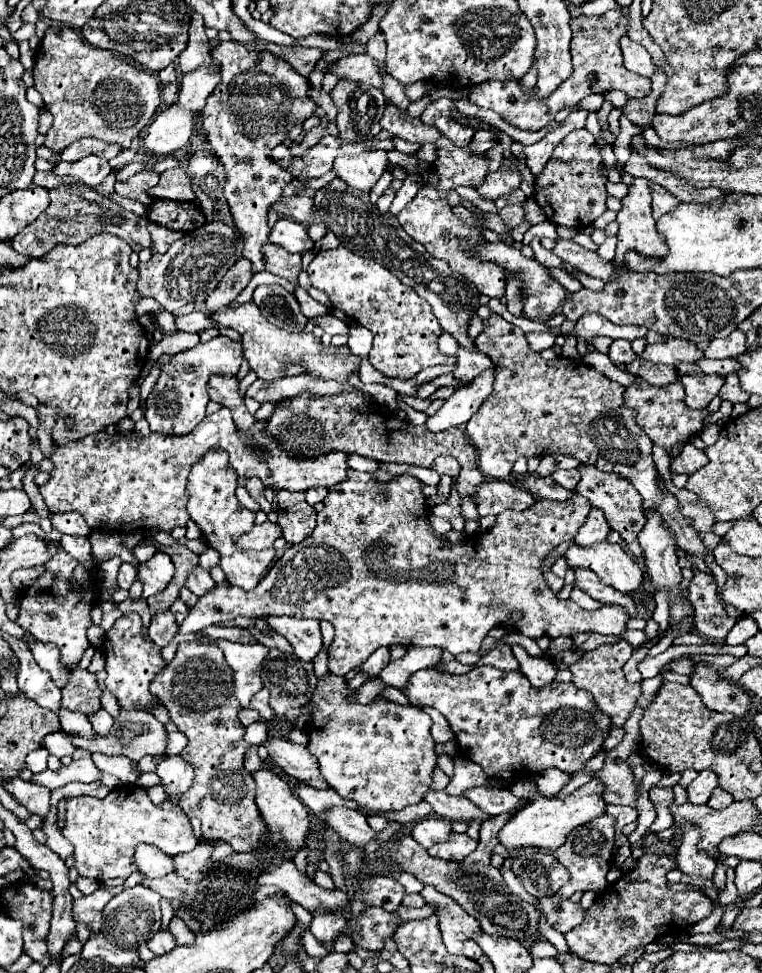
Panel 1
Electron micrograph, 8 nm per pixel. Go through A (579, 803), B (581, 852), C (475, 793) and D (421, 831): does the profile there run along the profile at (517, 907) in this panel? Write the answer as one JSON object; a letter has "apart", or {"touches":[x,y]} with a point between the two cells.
{"A":{"touches":[503,825]},"B":"apart","C":{"touches":[502,812]},"D":{"touches":[416,841]}}

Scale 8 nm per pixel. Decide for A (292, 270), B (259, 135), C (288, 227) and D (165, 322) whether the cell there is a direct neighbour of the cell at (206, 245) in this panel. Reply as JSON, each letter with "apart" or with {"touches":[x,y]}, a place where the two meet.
{"A":"apart","B":{"touches":[241,238]},"C":"apart","D":{"touches":[167,310]}}

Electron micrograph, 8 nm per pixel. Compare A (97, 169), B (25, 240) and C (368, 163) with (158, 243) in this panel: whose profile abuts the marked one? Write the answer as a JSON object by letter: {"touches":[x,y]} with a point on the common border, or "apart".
{"A":"apart","B":{"touches":[149,234]},"C":"apart"}

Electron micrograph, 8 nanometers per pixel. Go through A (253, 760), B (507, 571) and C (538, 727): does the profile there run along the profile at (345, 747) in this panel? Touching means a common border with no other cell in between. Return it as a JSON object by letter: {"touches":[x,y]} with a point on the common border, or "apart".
{"A":"apart","B":{"touches":[336,674]},"C":{"touches":[415,706]}}

